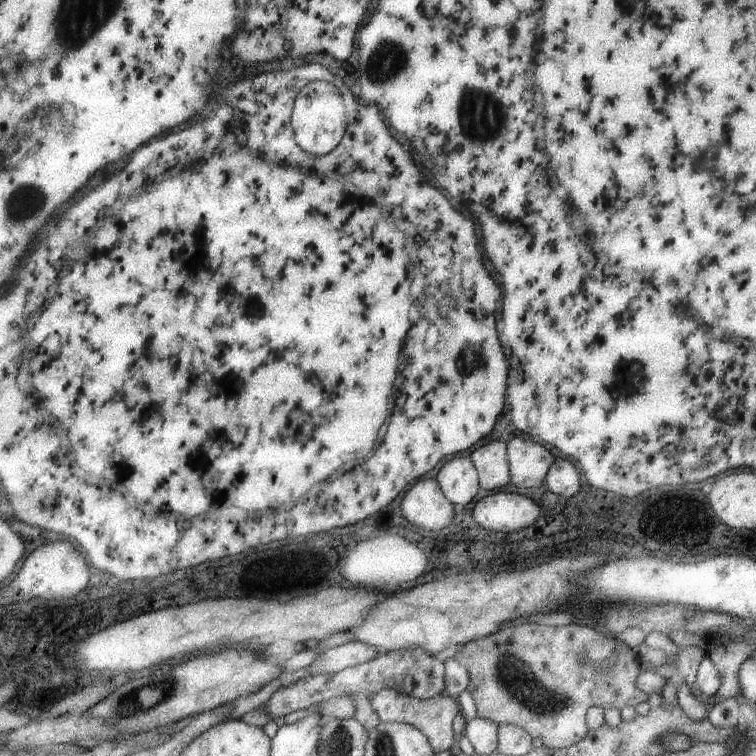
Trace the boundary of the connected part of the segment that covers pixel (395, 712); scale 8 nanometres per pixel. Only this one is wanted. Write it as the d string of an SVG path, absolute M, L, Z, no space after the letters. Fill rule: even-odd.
M388 688L380 694L376 694L372 700L373 709L380 715L384 722L392 721L399 723L408 723L417 726L426 733L426 736L432 741L432 746L436 749L436 754L447 751L454 744L454 716L460 712L458 704L450 698L446 691L443 691L436 698L430 700L422 700L418 697L400 692L396 688Z

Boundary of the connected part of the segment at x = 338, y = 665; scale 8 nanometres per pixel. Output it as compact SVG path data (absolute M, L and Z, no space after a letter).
M351 641L324 652L311 666L312 675L340 672L376 660L381 655L381 649L368 642Z

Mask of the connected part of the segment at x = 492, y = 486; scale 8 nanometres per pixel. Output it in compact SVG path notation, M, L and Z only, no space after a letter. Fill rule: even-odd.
M507 443L484 444L484 446L476 448L470 457L476 468L479 468L480 484L484 489L496 490L496 488L504 488L512 482Z

